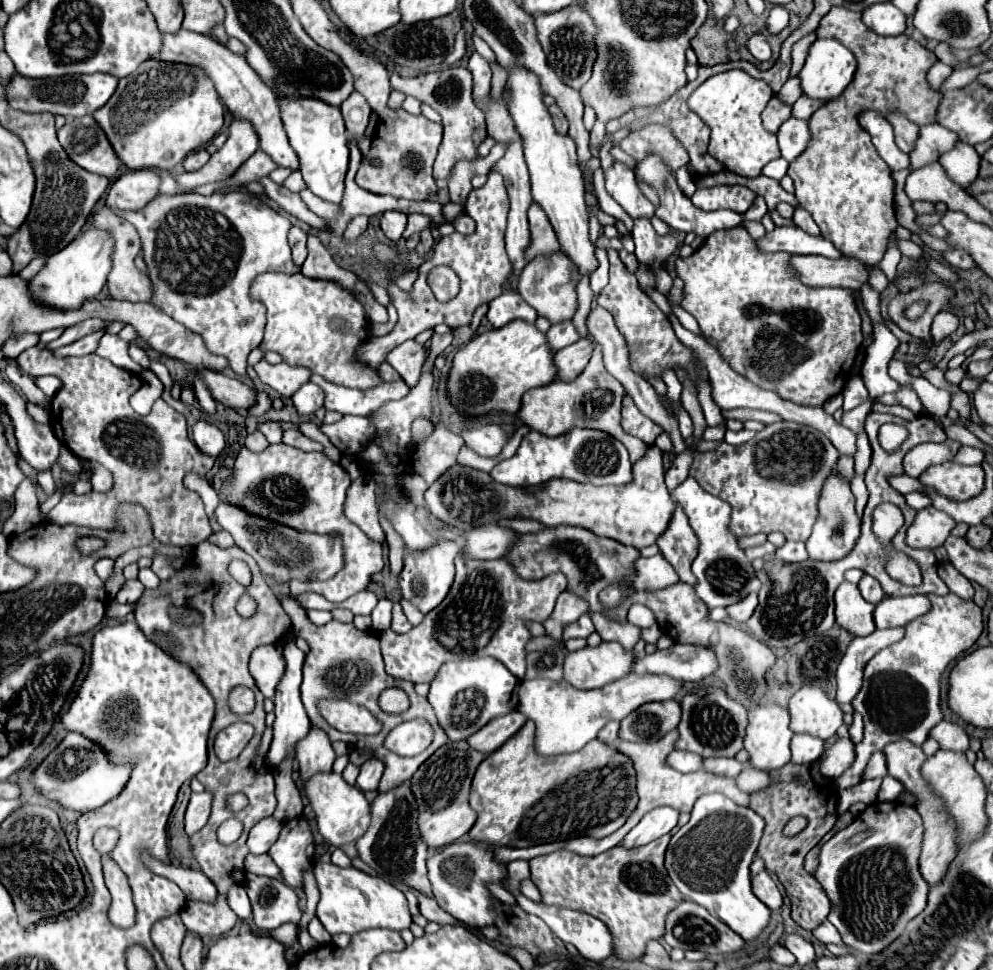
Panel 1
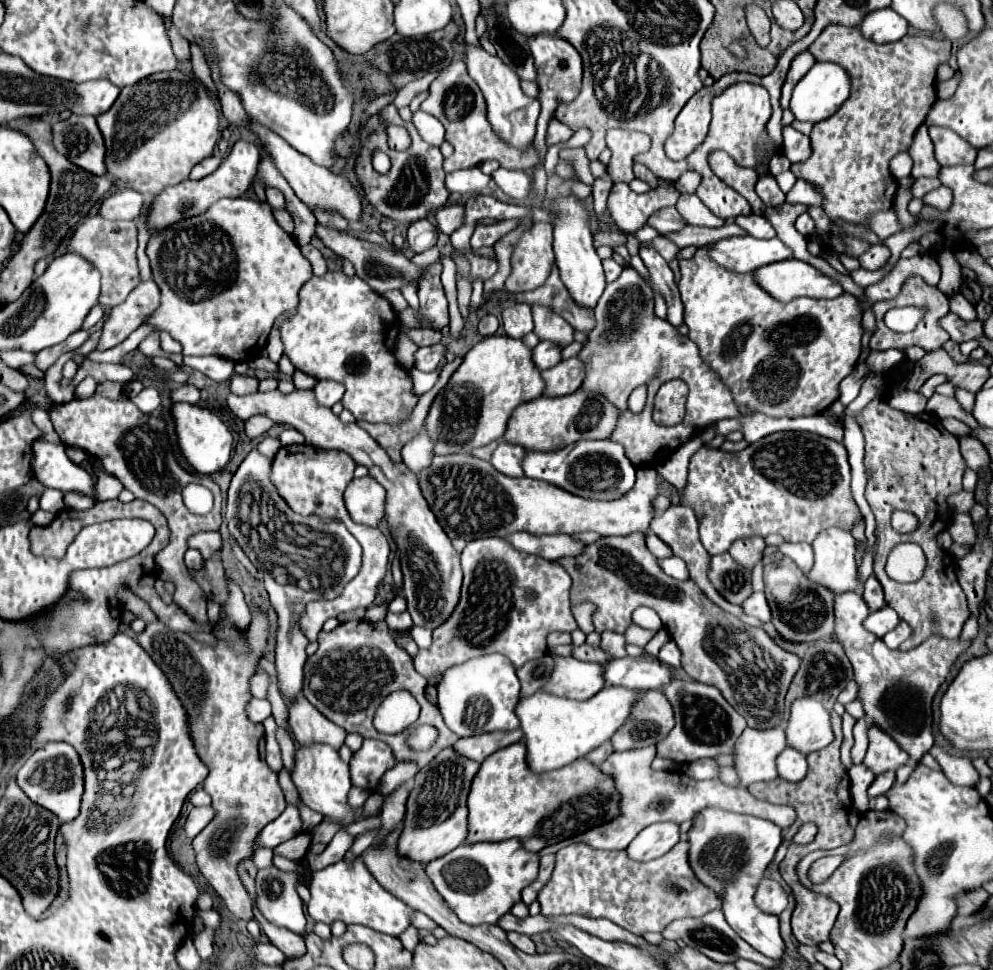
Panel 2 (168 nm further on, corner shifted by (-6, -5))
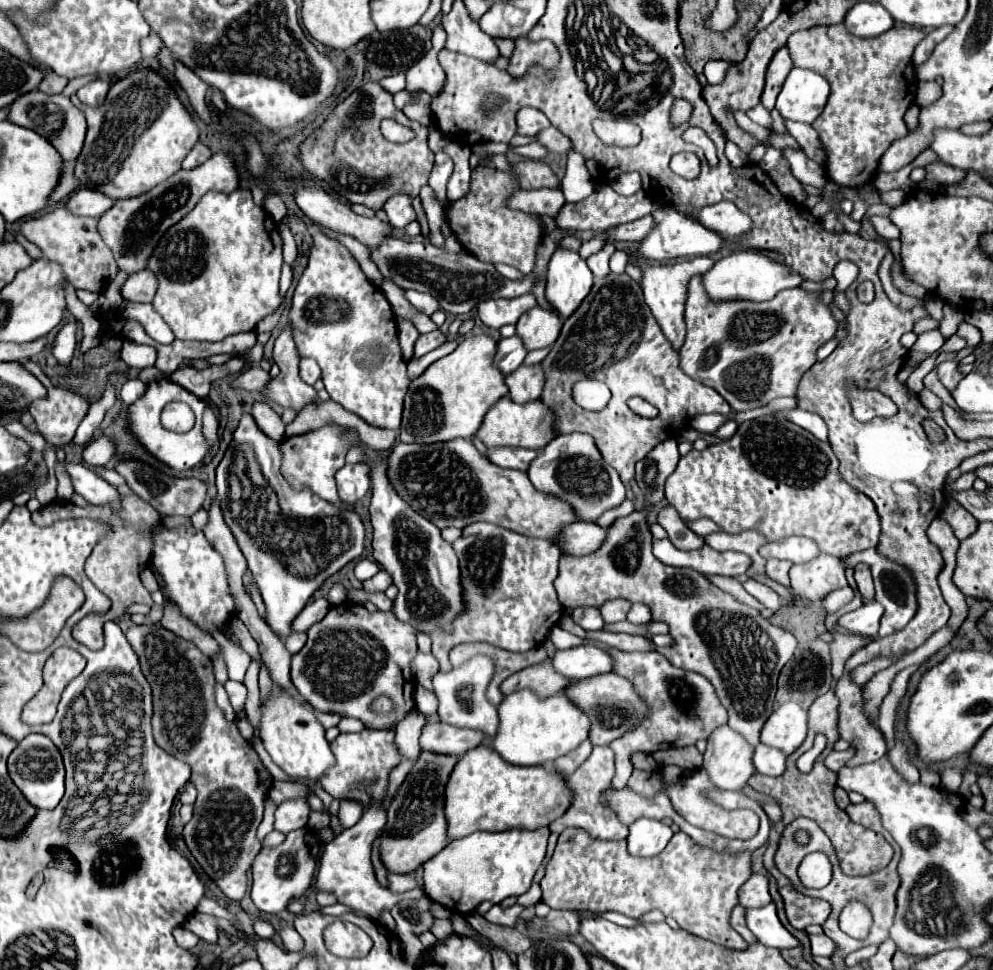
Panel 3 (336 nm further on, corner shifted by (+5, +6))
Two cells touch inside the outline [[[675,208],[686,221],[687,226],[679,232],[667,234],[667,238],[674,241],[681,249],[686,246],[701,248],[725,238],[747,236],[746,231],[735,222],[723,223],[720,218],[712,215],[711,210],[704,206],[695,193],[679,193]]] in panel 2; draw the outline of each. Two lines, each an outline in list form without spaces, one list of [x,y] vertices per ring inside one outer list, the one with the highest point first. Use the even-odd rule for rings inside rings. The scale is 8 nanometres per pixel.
[[[679,193],[675,208],[689,226],[719,228],[723,223],[720,218],[712,215],[695,193]]]
[[[735,222],[732,224],[722,223],[719,228],[687,225],[679,232],[667,234],[667,238],[674,241],[681,249],[686,248],[686,246],[701,248],[735,236],[747,236],[746,231],[741,229]]]

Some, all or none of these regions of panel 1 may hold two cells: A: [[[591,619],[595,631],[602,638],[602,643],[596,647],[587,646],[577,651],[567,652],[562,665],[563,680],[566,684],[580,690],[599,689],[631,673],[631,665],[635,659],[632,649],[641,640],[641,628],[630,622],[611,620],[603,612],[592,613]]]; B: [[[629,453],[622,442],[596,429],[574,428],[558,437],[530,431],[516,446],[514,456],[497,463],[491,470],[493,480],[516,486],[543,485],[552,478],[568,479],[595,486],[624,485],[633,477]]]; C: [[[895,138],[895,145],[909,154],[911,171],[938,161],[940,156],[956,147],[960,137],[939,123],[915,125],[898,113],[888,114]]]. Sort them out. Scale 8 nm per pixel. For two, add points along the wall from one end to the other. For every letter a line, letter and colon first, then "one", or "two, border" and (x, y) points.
A: two, border (602, 642), (615, 641), (627, 651), (631, 651)
B: one
C: two, border (920, 126), (919, 135), (915, 140), (912, 150), (908, 153)

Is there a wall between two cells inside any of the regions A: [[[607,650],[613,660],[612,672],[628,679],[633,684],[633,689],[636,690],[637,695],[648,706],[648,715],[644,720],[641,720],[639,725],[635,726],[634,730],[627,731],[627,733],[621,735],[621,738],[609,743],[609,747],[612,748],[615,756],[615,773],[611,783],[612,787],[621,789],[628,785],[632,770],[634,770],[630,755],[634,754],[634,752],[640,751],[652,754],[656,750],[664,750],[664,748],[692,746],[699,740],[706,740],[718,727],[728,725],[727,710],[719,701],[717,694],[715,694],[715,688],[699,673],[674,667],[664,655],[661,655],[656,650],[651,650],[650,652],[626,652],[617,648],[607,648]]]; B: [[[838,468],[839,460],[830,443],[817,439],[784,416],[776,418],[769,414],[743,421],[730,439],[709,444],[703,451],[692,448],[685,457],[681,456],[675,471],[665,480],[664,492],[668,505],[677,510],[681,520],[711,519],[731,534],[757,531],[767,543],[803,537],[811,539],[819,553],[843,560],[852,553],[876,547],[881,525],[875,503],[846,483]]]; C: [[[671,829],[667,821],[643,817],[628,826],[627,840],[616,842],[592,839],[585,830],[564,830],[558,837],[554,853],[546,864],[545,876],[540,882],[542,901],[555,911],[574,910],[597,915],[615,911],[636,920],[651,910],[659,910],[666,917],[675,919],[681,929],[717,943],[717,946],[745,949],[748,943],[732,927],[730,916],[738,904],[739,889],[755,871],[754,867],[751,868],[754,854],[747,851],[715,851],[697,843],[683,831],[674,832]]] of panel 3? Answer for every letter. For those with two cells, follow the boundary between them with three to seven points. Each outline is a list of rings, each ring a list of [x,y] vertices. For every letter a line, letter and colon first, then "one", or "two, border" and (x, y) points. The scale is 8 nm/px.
A: one
B: one
C: two, border (674, 832), (665, 848), (656, 855), (649, 857), (630, 854), (625, 845), (626, 840)

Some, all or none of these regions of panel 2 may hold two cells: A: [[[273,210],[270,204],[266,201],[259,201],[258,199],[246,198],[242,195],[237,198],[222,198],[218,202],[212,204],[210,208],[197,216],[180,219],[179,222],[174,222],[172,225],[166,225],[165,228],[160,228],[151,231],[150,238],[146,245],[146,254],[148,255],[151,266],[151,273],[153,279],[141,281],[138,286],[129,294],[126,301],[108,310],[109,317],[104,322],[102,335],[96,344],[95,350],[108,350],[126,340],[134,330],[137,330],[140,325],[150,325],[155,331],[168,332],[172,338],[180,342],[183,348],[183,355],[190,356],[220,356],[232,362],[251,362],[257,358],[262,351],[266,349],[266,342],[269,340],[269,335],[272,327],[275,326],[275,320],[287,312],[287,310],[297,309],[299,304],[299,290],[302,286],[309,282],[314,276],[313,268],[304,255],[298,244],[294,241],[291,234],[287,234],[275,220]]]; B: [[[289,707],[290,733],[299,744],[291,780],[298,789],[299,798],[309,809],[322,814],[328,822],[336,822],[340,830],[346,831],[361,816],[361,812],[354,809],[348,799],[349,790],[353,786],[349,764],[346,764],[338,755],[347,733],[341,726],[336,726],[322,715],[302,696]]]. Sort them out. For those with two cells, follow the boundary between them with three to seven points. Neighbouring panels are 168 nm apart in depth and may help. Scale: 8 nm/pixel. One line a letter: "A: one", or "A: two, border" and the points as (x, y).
A: two, border (153, 279), (160, 293), (160, 301), (159, 305), (144, 323)
B: two, border (299, 746), (309, 746), (318, 742), (329, 745), (337, 751)

